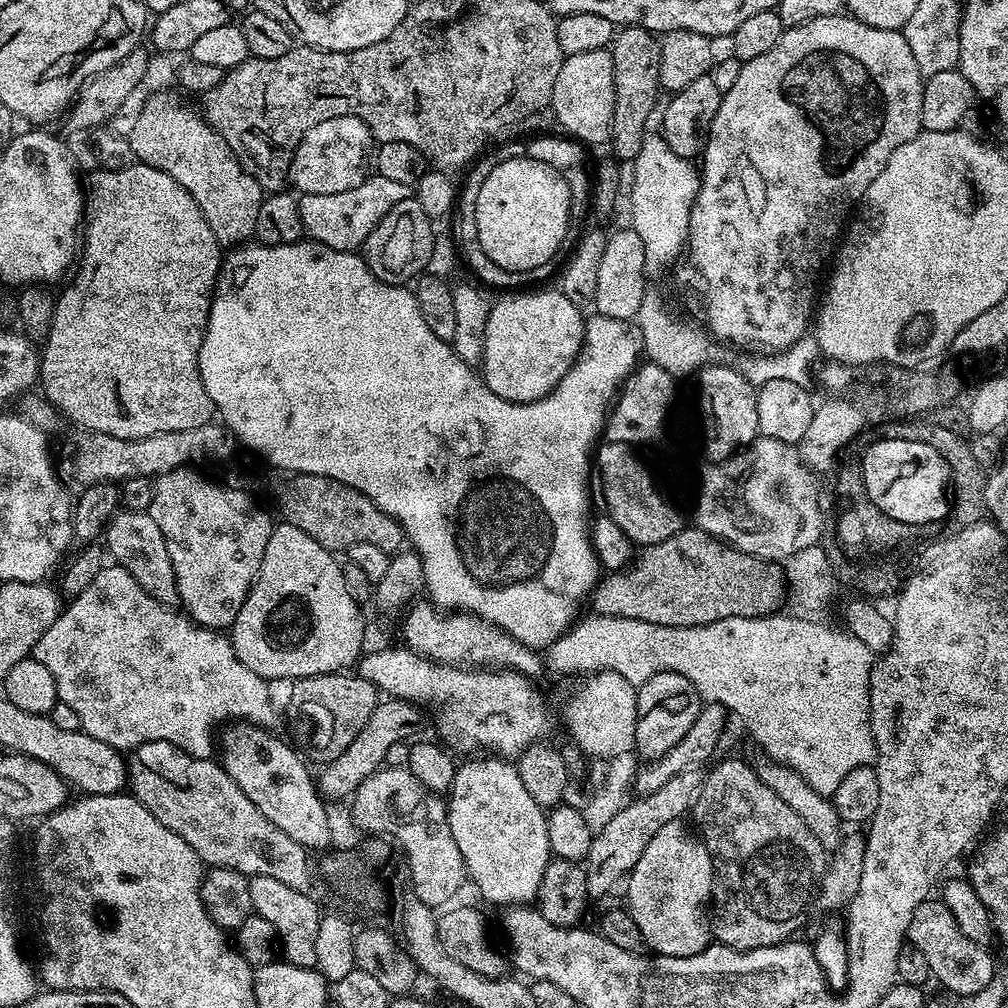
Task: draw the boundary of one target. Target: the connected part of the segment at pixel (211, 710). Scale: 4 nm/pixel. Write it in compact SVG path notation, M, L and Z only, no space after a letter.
M119 566L104 567L98 574L98 578L94 578L94 582L90 582L90 586L86 586L86 590L82 590L82 594L73 596L67 601L66 607L61 611L60 617L52 623L50 630L46 630L46 634L42 634L42 638L38 638L32 656L38 662L42 662L42 666L46 666L46 670L50 670L50 674L54 674L58 701L70 706L70 710L74 710L74 714L78 714L80 731L98 738L98 742L106 742L112 748L131 750L146 742L170 742L194 758L210 760L214 756L212 735L215 734L219 724L230 720L229 722L247 722L257 726L268 726L276 716L271 702L268 701L269 681L254 674L254 670L242 666L231 639L227 635L211 628L202 628L189 619L183 611L158 602L156 598L150 598L150 594L146 594L146 590L142 590L142 586L138 586L136 579L126 569Z

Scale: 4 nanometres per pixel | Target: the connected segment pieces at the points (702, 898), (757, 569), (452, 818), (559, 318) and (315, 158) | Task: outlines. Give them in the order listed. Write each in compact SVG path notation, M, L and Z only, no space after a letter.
M683 819L671 820L650 838L642 858L626 877L628 901L626 907L642 934L645 945L655 955L670 958L690 958L710 947L710 901L712 899L712 859L703 839Z
M681 527L679 532L666 538L666 542L649 544L641 552L635 562L623 571L605 575L593 588L590 605L595 615L638 618L658 626L689 628L735 616L770 616L779 613L785 603L785 569L779 563L759 560L732 544L725 544L716 536L706 534L701 528Z
M488 754L480 758L468 758L465 764L459 765L452 779L452 786L446 796L448 805L448 821L450 834L454 834L454 842L458 842L458 850L462 850L464 865L468 871L468 880L476 883L476 888L492 904L503 906L528 906L538 894L538 882L542 882L542 874L546 872L549 860L553 859L548 837L548 817L545 809L530 798L526 786L522 786L522 778L518 774L515 763L504 758Z
M559 290L553 292L528 292L523 294L512 294L509 300L500 300L491 305L488 310L488 321L486 322L486 330L484 331L484 358L482 361L482 379L488 385L490 390L494 390L494 394L498 394L502 398L511 400L513 404L529 404L535 400L541 400L548 393L556 389L556 385L560 383L560 379L572 369L572 363L579 356L581 348L584 347L584 326L585 317L580 317L581 309L574 302L570 302L570 298L566 298L564 293Z
M335 116L326 118L326 122L318 122L318 126L311 128L302 138L296 148L294 158L290 162L288 179L291 187L297 193L310 194L342 194L342 190L354 190L370 175L370 165L374 160L374 137L372 131L356 116Z

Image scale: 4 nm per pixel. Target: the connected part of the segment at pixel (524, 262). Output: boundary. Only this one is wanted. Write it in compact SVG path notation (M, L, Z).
M527 154L521 156L512 156L509 160L504 160L501 164L498 162L492 164L490 174L486 174L486 178L482 182L482 186L478 190L478 198L476 199L476 221L478 222L478 242L482 246L482 250L486 250L486 254L498 266L502 266L507 272L531 272L535 273L536 268L540 268L543 264L548 264L556 256L556 251L560 248L560 243L564 240L564 235L568 232L568 224L572 220L572 211L570 210L570 186L566 186L566 178L562 178L562 174L558 174L558 170L554 170L550 166L546 166L542 162L533 160Z

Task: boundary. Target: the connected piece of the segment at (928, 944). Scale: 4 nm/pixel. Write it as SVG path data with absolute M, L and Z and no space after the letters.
M929 898L920 903L918 910L914 910L914 918L910 918L906 940L922 950L932 976L940 979L953 992L953 997L972 997L985 989L992 976L997 975L998 968L992 965L992 956L987 952L989 949L966 938L966 934L958 930L958 922L954 922L954 914L950 914L943 899Z

